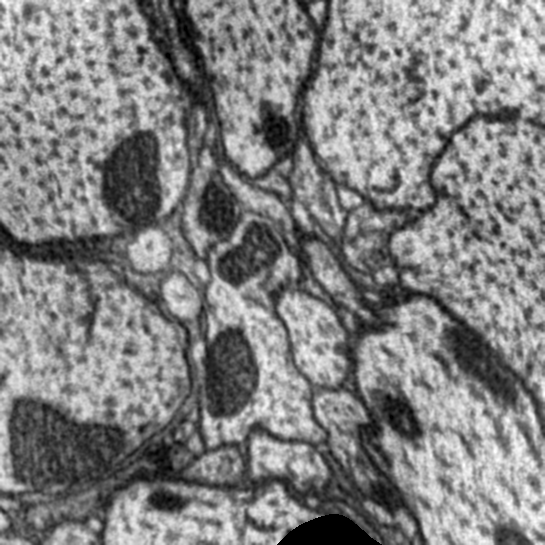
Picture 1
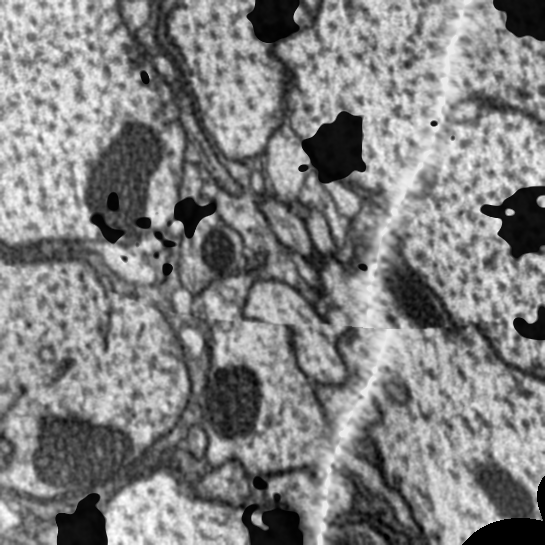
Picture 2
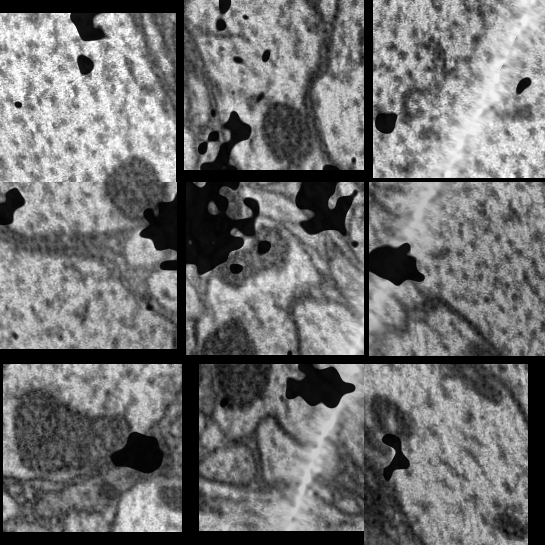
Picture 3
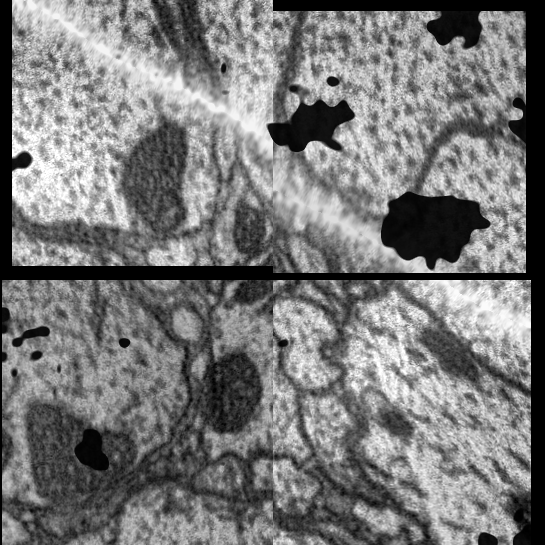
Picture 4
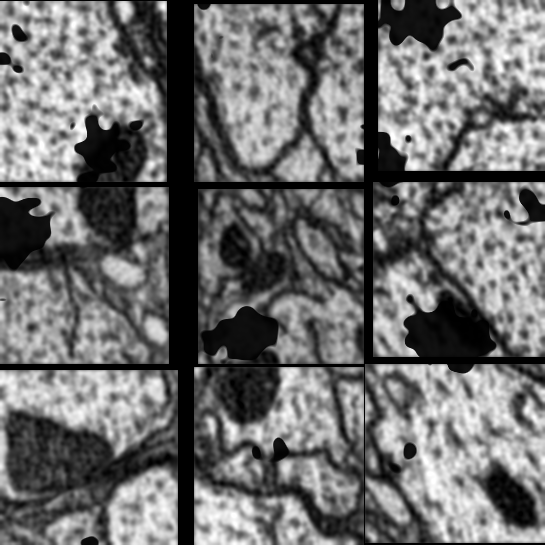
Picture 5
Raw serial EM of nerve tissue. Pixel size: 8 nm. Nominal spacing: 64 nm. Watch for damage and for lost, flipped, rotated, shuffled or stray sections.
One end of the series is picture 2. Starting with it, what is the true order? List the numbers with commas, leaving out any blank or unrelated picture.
2, 5, 4, 1, 3

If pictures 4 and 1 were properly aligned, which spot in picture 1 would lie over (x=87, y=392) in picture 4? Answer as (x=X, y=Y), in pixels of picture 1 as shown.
(x=76, y=388)

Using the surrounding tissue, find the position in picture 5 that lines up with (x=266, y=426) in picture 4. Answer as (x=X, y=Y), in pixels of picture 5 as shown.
(x=287, y=415)

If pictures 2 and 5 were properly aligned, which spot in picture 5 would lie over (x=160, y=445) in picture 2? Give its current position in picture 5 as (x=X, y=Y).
(x=158, y=435)

